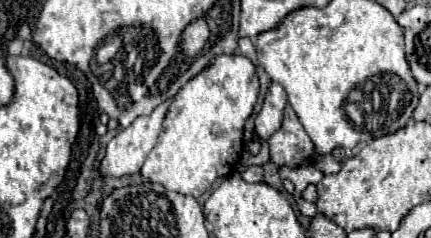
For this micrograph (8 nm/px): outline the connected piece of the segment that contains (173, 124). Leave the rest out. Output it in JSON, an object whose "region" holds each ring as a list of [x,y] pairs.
{"region":[[[240,54],[218,56],[216,64],[204,68],[178,94],[166,114],[158,146],[148,154],[142,176],[160,182],[178,194],[202,196],[226,168],[236,170],[242,154],[244,124],[254,112],[260,96],[260,82],[254,64]]]}

